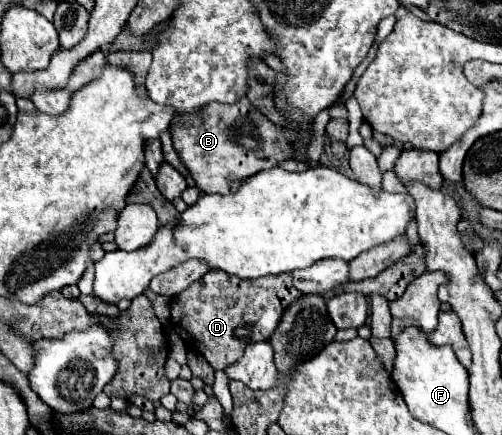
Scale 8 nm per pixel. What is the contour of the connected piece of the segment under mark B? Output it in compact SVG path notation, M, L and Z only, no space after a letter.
M242 96L234 104L218 104L210 102L204 108L200 108L196 114L182 114L178 122L172 126L172 142L174 148L196 180L196 186L204 190L206 194L230 194L230 184L232 182L242 182L250 176L254 176L260 170L268 170L278 166L280 162L292 158L292 146L290 142L296 138L294 132L288 132L286 128L278 128L272 124L262 112L258 112L246 96Z

